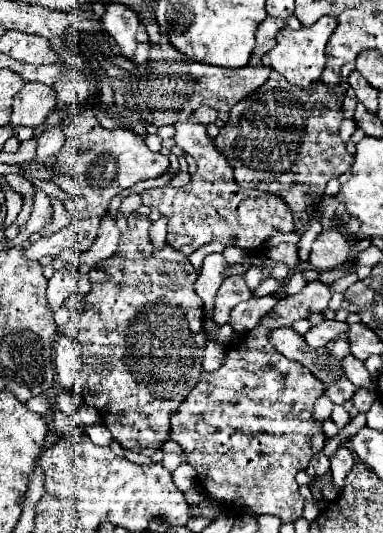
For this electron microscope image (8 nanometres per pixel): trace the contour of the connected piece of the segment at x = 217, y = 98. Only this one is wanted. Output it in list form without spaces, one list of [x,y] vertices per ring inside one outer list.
[[[266,18],[256,32],[256,48],[254,54],[248,62],[248,66],[238,68],[238,70],[226,70],[226,68],[216,68],[200,62],[192,62],[188,58],[182,58],[174,46],[162,36],[160,38],[160,48],[152,46],[150,52],[150,62],[140,64],[136,68],[136,76],[140,80],[138,90],[144,100],[144,104],[150,110],[182,110],[182,112],[194,112],[202,104],[214,108],[216,112],[228,112],[236,102],[246,98],[250,92],[254,92],[258,86],[262,86],[270,74],[268,68],[260,64],[260,58],[264,52],[274,48],[276,34],[278,30],[286,28],[286,20],[282,18]]]

